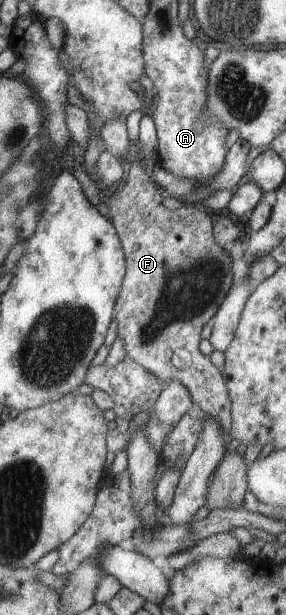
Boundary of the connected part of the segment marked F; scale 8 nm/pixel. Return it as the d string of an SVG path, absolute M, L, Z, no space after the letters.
M133 159L133 163L125 164L127 180L119 189L104 201L109 209L109 221L117 231L118 239L124 251L126 273L123 277L121 292L113 309L113 319L118 323L117 338L123 341L125 357L153 373L161 383L173 381L183 383L193 403L208 417L213 417L225 435L225 443L231 443L231 401L229 399L225 379L221 371L199 351L203 327L211 320L212 333L209 337L214 351L225 352L229 347L235 329L239 325L241 313L249 295L254 291L248 277L236 279L232 273L230 254L215 241L212 231L212 217L196 204L185 203L175 211L163 207L163 195L160 187L151 179L151 169L144 159Z

